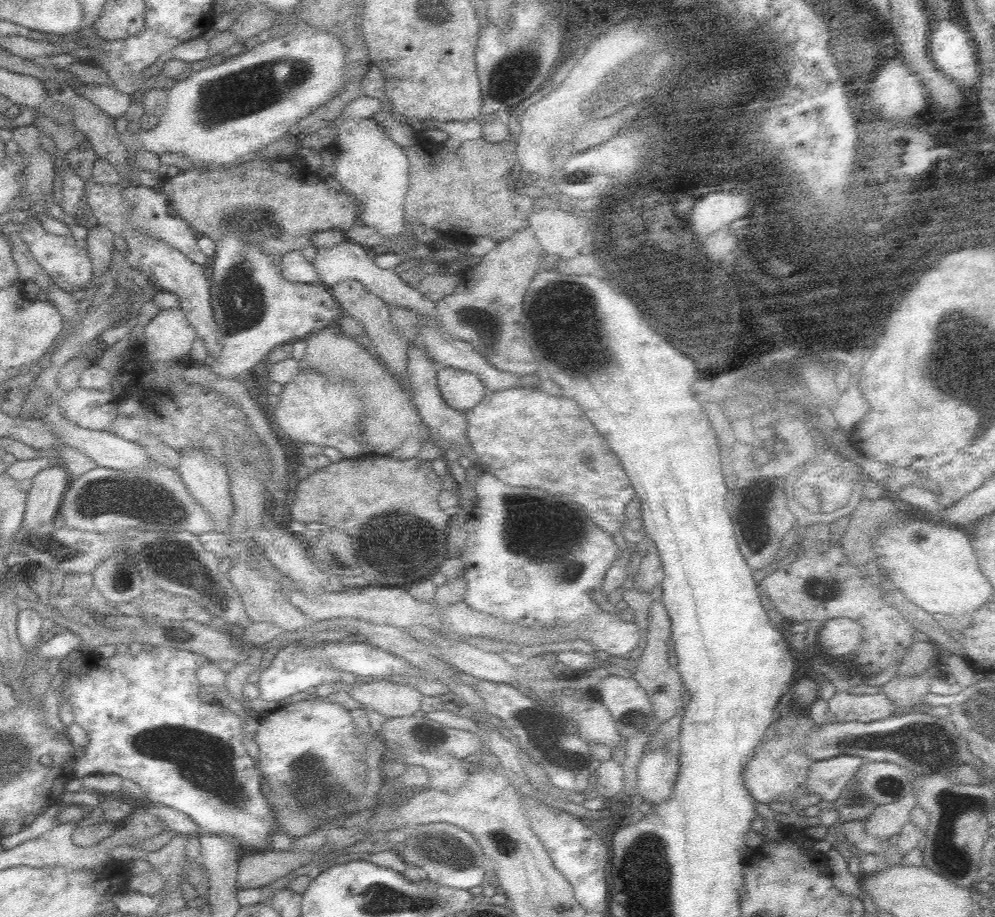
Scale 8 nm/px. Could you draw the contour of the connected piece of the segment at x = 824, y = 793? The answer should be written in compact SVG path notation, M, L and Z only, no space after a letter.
M840 755L812 761L805 778L807 792L818 794L822 801L834 802L844 786L855 778L861 760L859 756Z

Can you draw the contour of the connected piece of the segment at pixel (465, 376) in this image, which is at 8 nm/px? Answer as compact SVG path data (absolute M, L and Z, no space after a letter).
M451 366L438 367L438 388L450 408L470 410L487 393L487 388L478 375Z

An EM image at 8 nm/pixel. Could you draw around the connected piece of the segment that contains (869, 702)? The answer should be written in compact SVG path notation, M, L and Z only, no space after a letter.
M838 692L827 705L830 715L838 722L872 722L897 713L882 692L870 695Z

